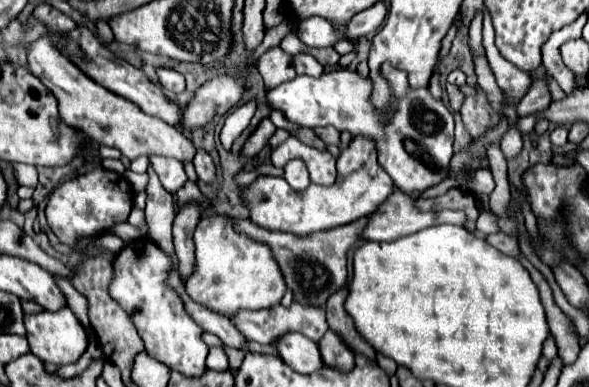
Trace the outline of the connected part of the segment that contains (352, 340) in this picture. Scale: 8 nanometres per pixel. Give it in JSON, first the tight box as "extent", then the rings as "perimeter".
{"extent":[327,287,375,359],"perimeter":[[[341,287],[327,299],[327,323],[335,333],[339,333],[347,341],[347,345],[355,353],[363,353],[363,355],[375,359],[373,345],[367,345],[367,341],[363,341],[363,337],[359,337],[359,331],[357,331],[355,323],[351,321],[351,315],[345,311],[347,295],[349,295],[347,289]]]}

